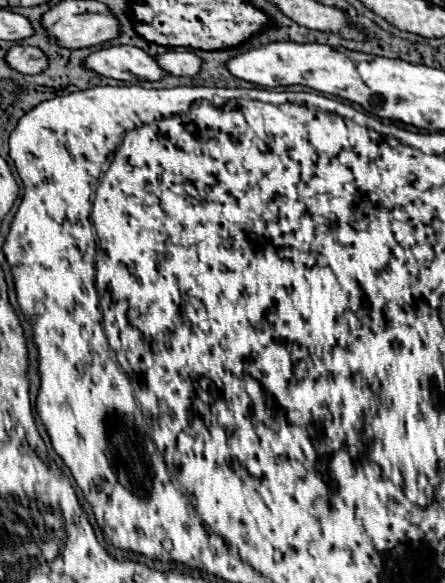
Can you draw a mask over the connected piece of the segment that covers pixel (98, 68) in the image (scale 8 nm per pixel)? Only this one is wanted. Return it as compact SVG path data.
M112 46L98 50L86 58L86 68L124 82L154 82L168 76L168 72L156 64L154 56L136 46Z

